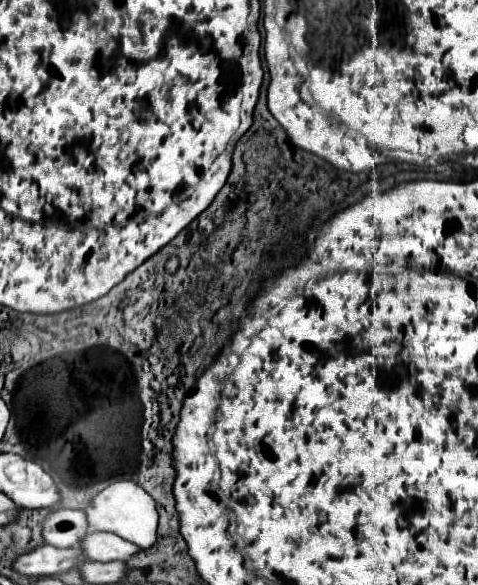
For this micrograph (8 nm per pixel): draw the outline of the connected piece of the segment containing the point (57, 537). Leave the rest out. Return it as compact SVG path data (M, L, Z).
M58 508L46 516L42 522L42 538L44 542L56 548L74 548L82 534L88 532L86 516L82 510Z

